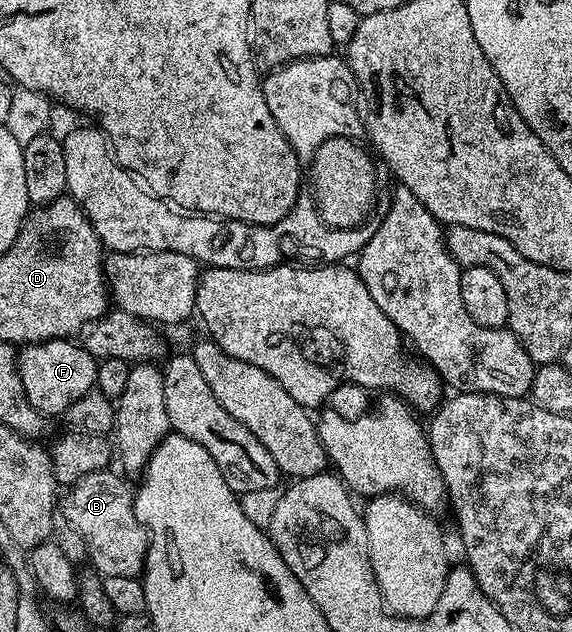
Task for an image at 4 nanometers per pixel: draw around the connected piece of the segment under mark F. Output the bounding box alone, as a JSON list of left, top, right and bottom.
[17,338,97,417]

